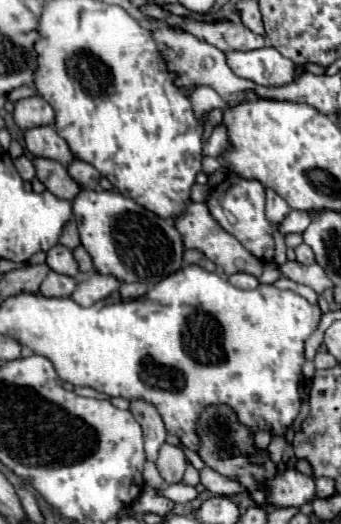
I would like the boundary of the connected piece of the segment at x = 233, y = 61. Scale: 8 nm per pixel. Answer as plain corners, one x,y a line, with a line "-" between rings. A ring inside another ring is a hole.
259,48
251,52
227,52
231,70
261,86
283,86
295,80
293,62
275,48

